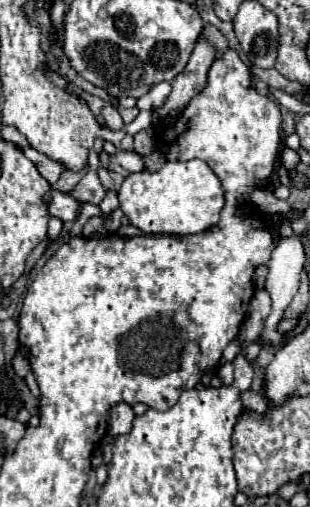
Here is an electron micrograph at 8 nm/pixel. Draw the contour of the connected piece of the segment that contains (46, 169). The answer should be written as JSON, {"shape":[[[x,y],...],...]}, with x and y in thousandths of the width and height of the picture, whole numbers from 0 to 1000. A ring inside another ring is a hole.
{"shape":[[[77,294],[77,306],[123,329],[123,337],[135,341],[142,353],[155,353],[161,365],[174,365],[187,357],[187,349],[213,337],[213,329],[200,329],[200,321],[174,321],[168,314],[148,306],[110,298],[110,294]]]}

